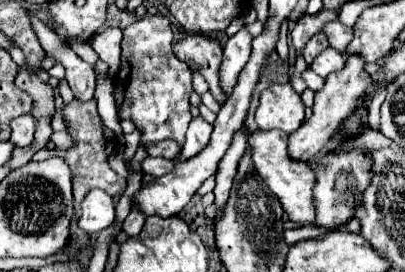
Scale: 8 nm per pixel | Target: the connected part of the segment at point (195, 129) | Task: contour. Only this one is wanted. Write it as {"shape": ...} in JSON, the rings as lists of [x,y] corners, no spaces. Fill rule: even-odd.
{"shape":[[[194,118],[186,132],[186,142],[180,152],[180,162],[190,160],[198,152],[202,152],[210,142],[210,134],[212,134],[212,126],[208,122],[204,122],[204,118]]]}

